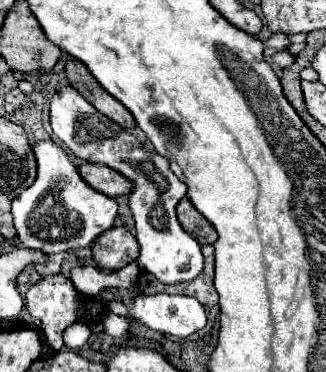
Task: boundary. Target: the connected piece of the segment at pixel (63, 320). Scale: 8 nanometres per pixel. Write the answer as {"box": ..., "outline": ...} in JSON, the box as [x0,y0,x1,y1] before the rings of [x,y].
{"box":[25,274,105,352],"outline":[[[55,274],[55,276],[47,276],[43,280],[39,280],[37,284],[33,284],[25,296],[25,306],[29,310],[29,314],[33,318],[39,318],[41,320],[41,328],[43,328],[43,334],[49,342],[49,346],[59,352],[61,350],[61,334],[67,326],[71,326],[73,322],[77,322],[77,316],[81,310],[87,312],[87,322],[95,322],[95,320],[101,320],[103,314],[105,314],[105,308],[95,302],[93,298],[87,298],[85,302],[79,302],[77,298],[77,290],[73,286],[73,282],[69,278],[65,278],[63,274]]]}

